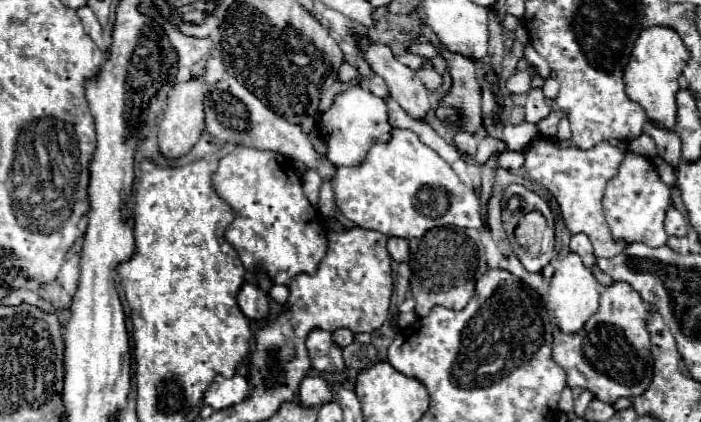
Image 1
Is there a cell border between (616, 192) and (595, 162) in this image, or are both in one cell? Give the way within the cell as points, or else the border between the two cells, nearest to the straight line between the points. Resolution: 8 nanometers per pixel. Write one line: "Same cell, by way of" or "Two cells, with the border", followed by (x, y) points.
Two cells, with the border (626, 152), (626, 157), (621, 163), (618, 173), (607, 183), (602, 202), (605, 217), (614, 240), (623, 240), (628, 244)

